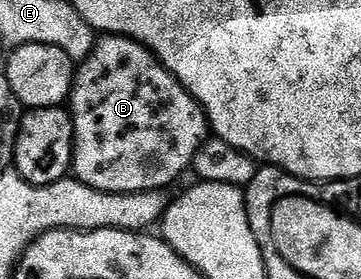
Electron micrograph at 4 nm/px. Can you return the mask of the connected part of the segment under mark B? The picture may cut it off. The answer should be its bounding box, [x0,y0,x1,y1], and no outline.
[70,34,210,194]

